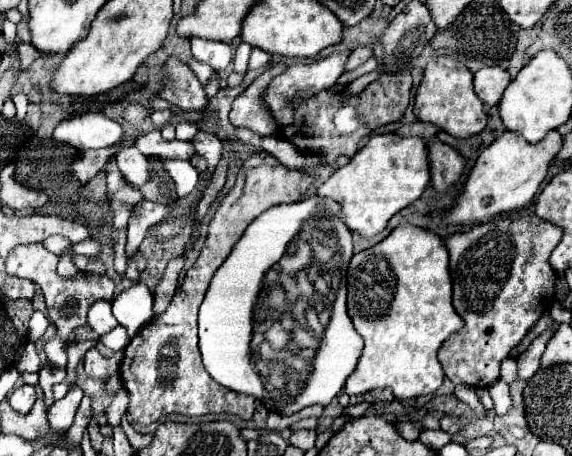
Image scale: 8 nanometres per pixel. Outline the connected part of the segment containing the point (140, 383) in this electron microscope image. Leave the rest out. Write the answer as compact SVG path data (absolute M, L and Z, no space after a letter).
M255 152L243 162L235 186L221 200L217 212L213 214L207 230L205 244L197 262L185 272L179 290L173 294L167 310L155 316L137 336L133 336L125 348L123 362L119 366L119 376L123 388L129 394L127 412L131 418L141 424L153 424L165 418L171 412L185 416L203 416L203 414L235 414L241 420L251 420L255 410L255 398L237 394L235 402L227 402L229 390L217 386L209 378L201 362L201 352L197 346L197 310L203 302L205 290L215 274L215 270L225 262L233 244L241 238L245 228L267 208L297 202L301 194L315 182L315 176L305 170L289 170L275 156L267 152Z

